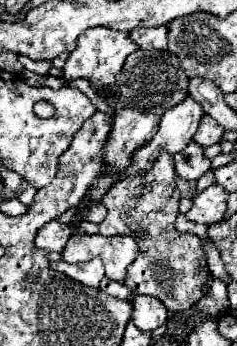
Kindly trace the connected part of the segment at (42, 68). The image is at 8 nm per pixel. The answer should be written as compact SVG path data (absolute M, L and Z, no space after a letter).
M21 57L21 61L23 61L25 69L29 69L29 71L33 71L33 73L39 75L47 75L49 69L52 67L52 62L50 60L33 61L29 59L29 57Z

